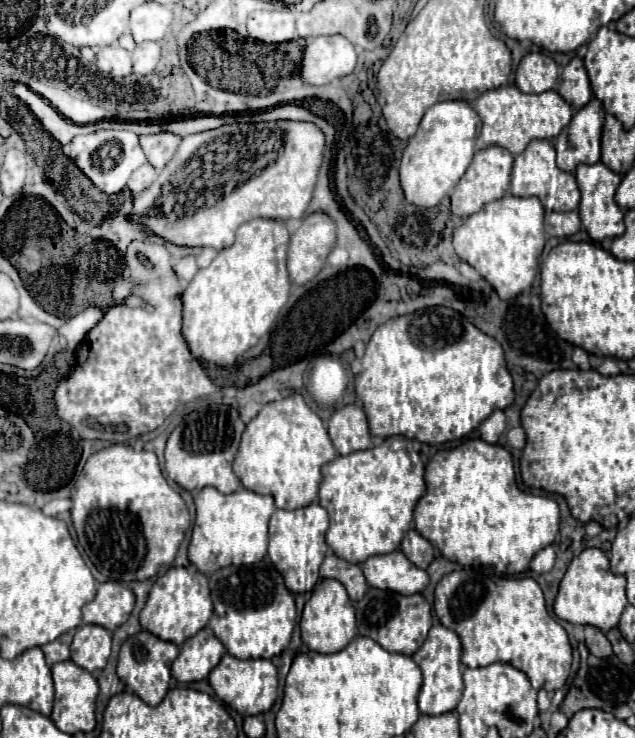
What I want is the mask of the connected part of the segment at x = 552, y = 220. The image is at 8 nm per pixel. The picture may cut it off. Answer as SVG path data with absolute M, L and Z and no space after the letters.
M577 211L552 212L546 216L545 230L549 237L567 238L581 228L581 218Z

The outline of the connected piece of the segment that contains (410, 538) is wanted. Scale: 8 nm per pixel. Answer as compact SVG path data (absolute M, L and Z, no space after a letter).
M409 530L401 542L401 552L419 568L427 568L433 560L433 546L417 530Z

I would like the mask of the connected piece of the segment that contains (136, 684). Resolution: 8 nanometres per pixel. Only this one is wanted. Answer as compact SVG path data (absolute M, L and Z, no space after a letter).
M141 630L135 636L129 636L125 644L119 650L119 664L117 664L117 676L121 682L125 682L145 704L157 706L171 684L171 664L179 654L179 646L173 642L165 642L157 636L153 636L147 630Z

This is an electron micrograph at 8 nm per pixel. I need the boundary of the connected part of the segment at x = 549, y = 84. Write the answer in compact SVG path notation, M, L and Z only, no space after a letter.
M529 52L515 70L515 84L521 92L541 94L553 90L559 78L555 60L545 52Z

